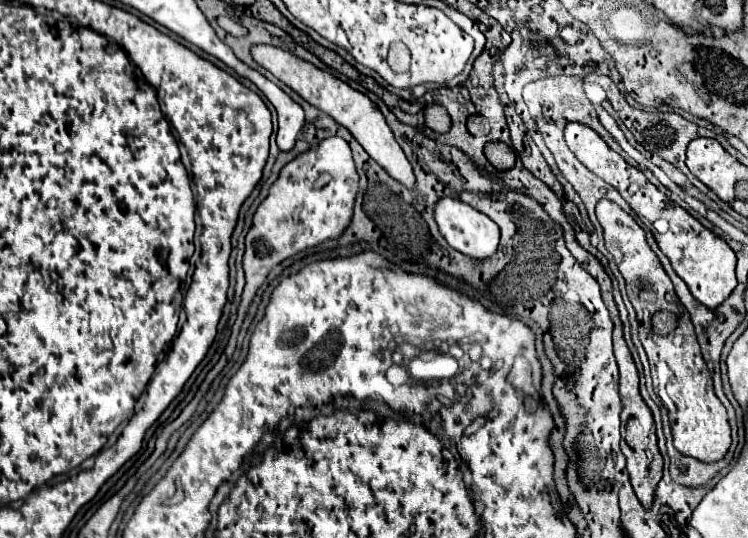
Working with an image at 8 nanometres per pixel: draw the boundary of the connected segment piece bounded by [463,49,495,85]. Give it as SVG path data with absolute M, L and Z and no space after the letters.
M485 49L473 65L471 77L463 83L463 85L493 85L493 63L495 59L489 55L489 51Z

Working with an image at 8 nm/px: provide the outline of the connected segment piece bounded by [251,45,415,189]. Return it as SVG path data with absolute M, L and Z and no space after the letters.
M255 45L251 49L251 53L253 53L253 59L261 67L271 71L281 83L291 87L307 103L325 111L339 125L343 125L361 143L361 147L369 153L369 157L375 159L395 181L401 181L407 189L415 189L415 173L413 173L413 167L411 167L409 159L405 157L403 149L395 141L383 113L379 111L379 107L367 95L355 91L353 87L349 87L345 81L337 79L335 75L331 75L327 71L321 71L315 65L311 65L311 63L307 63L307 61L303 61L303 59L283 51L283 49L277 49L277 47L271 47L271 45Z

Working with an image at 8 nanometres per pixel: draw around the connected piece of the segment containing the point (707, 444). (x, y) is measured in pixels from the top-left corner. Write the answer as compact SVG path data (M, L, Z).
M679 311L677 317L679 317L679 327L667 337L655 335L651 331L651 321L639 321L639 339L649 359L661 359L671 369L671 377L669 383L665 385L665 393L675 403L675 413L669 413L675 449L703 463L713 463L725 457L731 445L731 427L727 423L727 411L713 391L713 379L701 357L689 313Z

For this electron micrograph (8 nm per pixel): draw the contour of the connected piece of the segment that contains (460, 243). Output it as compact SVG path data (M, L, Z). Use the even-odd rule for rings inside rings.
M447 197L435 205L435 217L437 217L437 225L439 225L441 235L459 253L463 253L471 259L479 259L479 261L489 259L489 257L493 257L493 253L497 253L497 249L499 249L499 227L481 211L465 205L463 201L455 201L455 199Z

